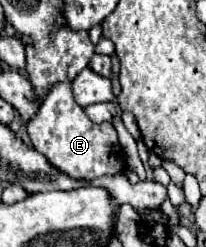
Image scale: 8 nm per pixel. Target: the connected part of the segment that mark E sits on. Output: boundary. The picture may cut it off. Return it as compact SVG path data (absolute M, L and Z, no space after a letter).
M56 83L40 105L38 113L28 123L28 135L48 161L74 179L94 179L102 175L116 175L124 171L124 155L112 123L94 125L84 109L74 101L70 83Z

